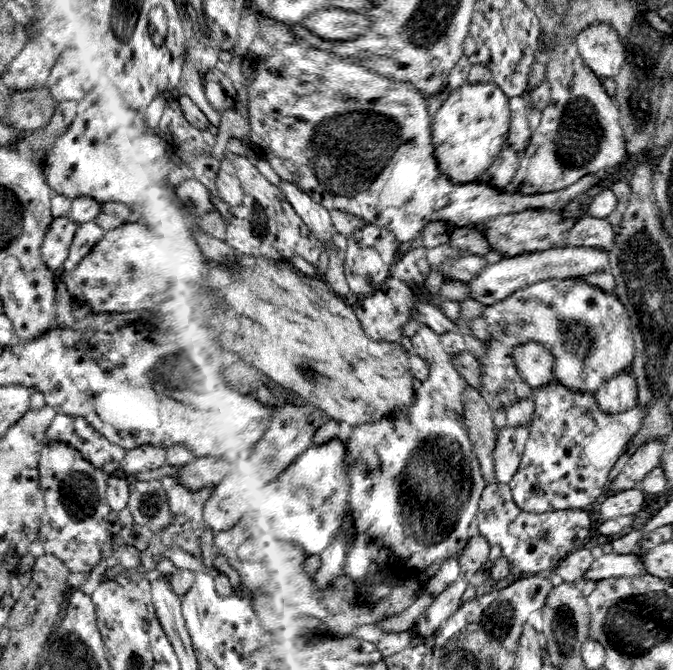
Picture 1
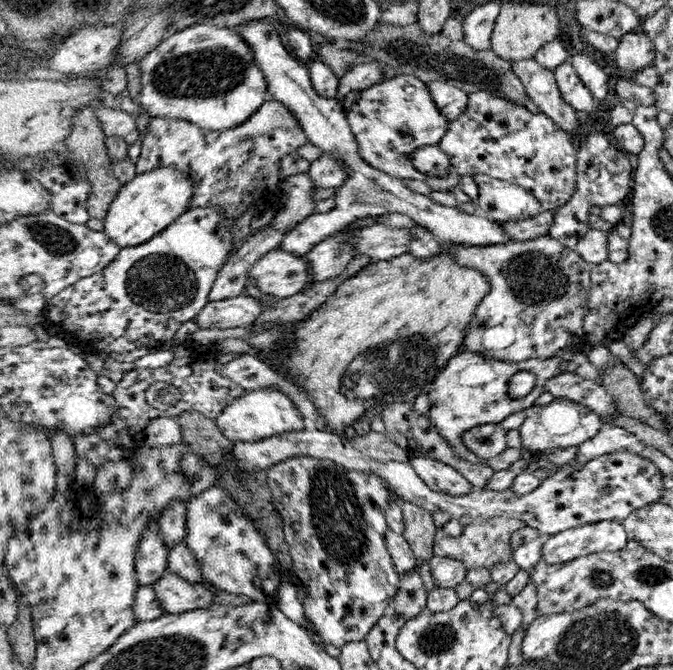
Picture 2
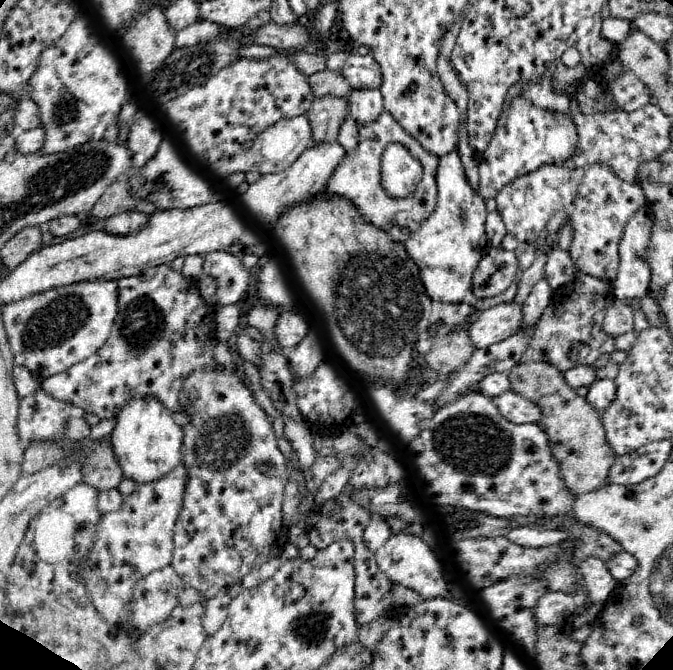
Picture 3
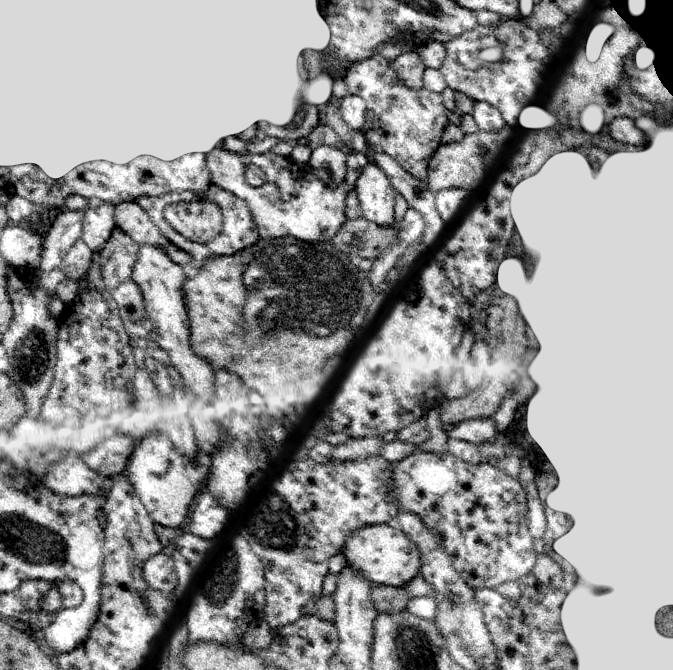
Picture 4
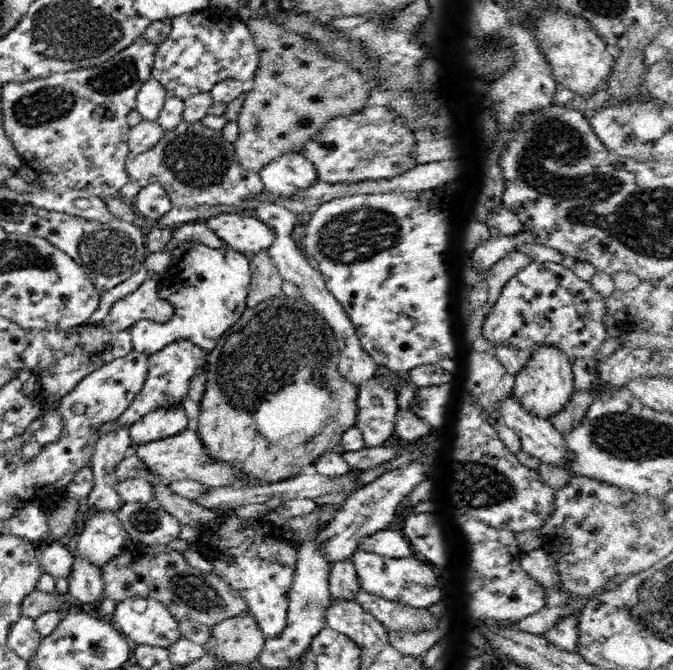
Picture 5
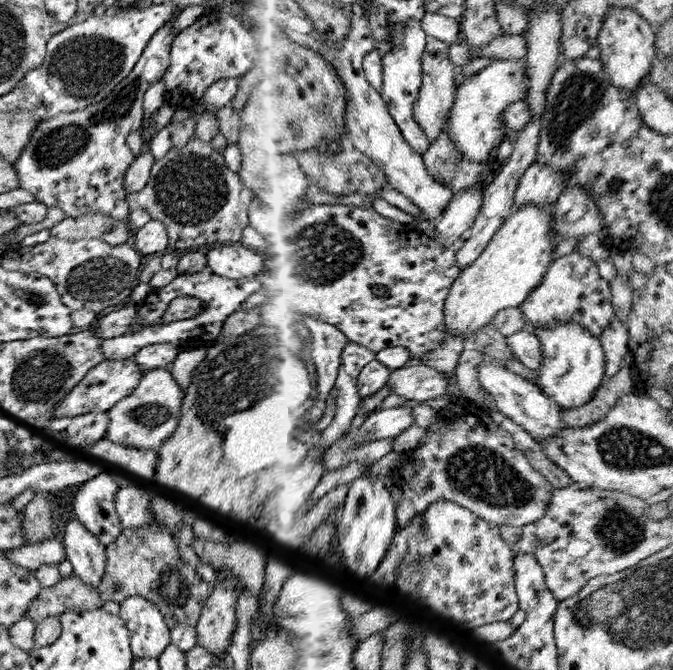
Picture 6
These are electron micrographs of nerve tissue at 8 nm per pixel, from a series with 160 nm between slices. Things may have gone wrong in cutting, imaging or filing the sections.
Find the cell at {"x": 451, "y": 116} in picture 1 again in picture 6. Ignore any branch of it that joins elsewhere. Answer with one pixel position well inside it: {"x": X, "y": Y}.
{"x": 573, "y": 364}

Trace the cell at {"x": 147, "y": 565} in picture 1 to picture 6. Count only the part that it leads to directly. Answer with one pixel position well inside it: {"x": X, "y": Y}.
{"x": 198, "y": 203}

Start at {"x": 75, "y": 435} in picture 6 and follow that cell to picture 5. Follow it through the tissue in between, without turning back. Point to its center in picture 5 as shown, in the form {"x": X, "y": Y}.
{"x": 110, "y": 448}

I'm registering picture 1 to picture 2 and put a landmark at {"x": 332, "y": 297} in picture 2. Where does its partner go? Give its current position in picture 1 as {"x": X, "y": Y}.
{"x": 361, "y": 314}

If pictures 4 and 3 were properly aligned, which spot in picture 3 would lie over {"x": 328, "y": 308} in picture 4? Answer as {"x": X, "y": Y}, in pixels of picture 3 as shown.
{"x": 353, "y": 319}

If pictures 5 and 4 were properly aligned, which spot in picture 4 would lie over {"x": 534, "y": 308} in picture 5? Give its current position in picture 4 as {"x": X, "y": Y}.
{"x": 477, "y": 508}

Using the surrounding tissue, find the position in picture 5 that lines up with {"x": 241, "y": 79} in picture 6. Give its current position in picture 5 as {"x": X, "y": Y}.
{"x": 251, "y": 73}

